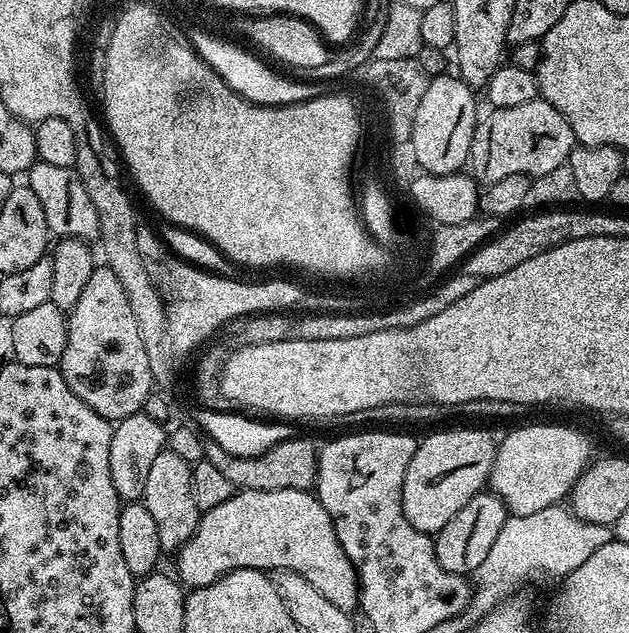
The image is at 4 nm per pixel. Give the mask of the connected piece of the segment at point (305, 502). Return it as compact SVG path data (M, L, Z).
M242 489L234 492L233 497L227 499L227 503L219 503L219 507L211 507L202 512L201 522L195 527L191 539L187 539L185 545L177 550L175 560L177 560L175 576L182 586L188 587L190 590L207 587L211 583L215 583L215 579L219 579L224 573L230 573L236 569L259 569L262 571L290 569L299 575L303 575L303 579L307 579L307 583L311 583L311 587L315 587L315 591L319 591L319 595L323 595L323 599L327 599L328 602L333 603L335 607L339 607L344 613L352 614L359 605L357 572L351 561L347 559L343 547L339 547L339 539L335 535L335 527L331 523L331 515L327 515L327 511L317 502L316 496L312 492L304 489L280 489L279 491L251 491L250 489Z

